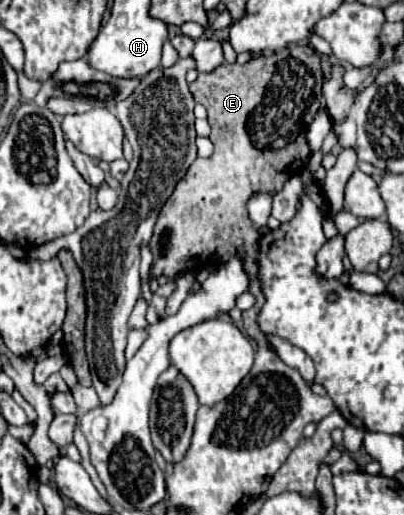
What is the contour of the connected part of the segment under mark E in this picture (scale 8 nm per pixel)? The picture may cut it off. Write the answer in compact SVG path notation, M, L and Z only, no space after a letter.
M293 46L293 56L291 56L291 52L287 54L285 50L277 50L277 52L273 52L271 56L253 58L253 60L249 60L249 62L243 64L243 66L239 66L239 64L221 64L219 68L215 68L215 70L209 72L209 74L199 74L197 80L189 84L189 90L191 90L195 102L203 104L203 106L207 108L207 112L209 112L209 124L211 124L211 136L209 136L209 140L211 140L213 146L215 146L215 154L213 154L211 158L197 158L197 160L189 166L187 174L177 182L173 194L169 196L169 200L163 204L163 208L161 208L161 212L159 212L157 224L155 224L155 228L153 228L153 238L151 238L151 242L149 242L149 250L151 250L151 254L153 254L151 274L153 274L155 278L159 278L159 276L175 278L175 276L181 274L181 272L201 270L203 266L209 268L211 264L213 264L213 266L219 266L219 264L225 264L225 262L231 260L231 258L241 258L243 270L251 270L251 266L255 264L255 258L257 258L257 250L259 250L259 246L257 246L259 232L253 228L253 224L251 224L251 220L249 220L247 200L249 200L253 194L257 194L257 192L267 192L267 194L279 192L279 190L283 188L283 184L291 178L291 174L295 174L295 164L297 164L297 172L301 172L301 170L305 168L305 164L307 164L307 160L309 160L309 156L311 156L311 150L309 150L309 144L307 144L307 128L309 128L311 120L315 118L315 114L317 114L317 110L319 110L319 106L321 106L321 98L323 98L321 86L323 86L321 60L319 60L319 54L317 54L311 46Z

